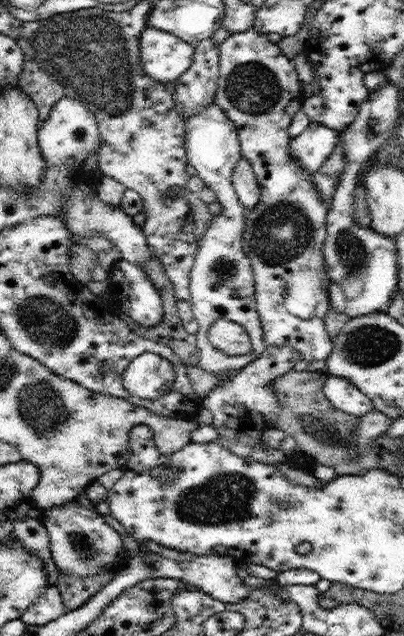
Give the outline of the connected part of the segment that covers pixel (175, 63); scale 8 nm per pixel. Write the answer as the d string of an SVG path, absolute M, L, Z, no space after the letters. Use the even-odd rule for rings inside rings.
M148 24L139 36L139 49L145 73L167 83L175 82L191 66L195 45Z

